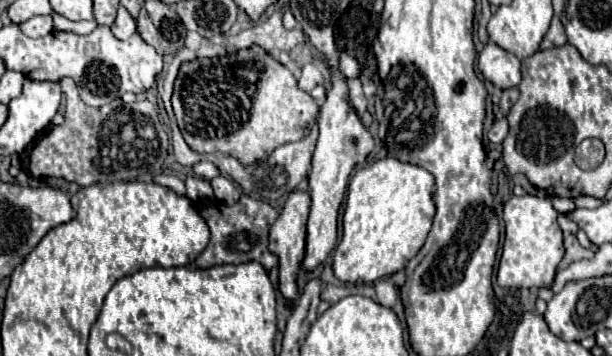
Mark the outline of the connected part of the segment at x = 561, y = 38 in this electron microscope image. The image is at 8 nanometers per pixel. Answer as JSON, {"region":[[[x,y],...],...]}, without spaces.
{"region":[[[553,16],[551,28],[549,28],[549,32],[545,34],[545,38],[543,38],[543,42],[541,42],[541,50],[555,48],[555,46],[563,46],[563,44],[567,44],[565,28],[563,28],[563,24],[561,24],[561,18],[559,18],[559,16]]]}

